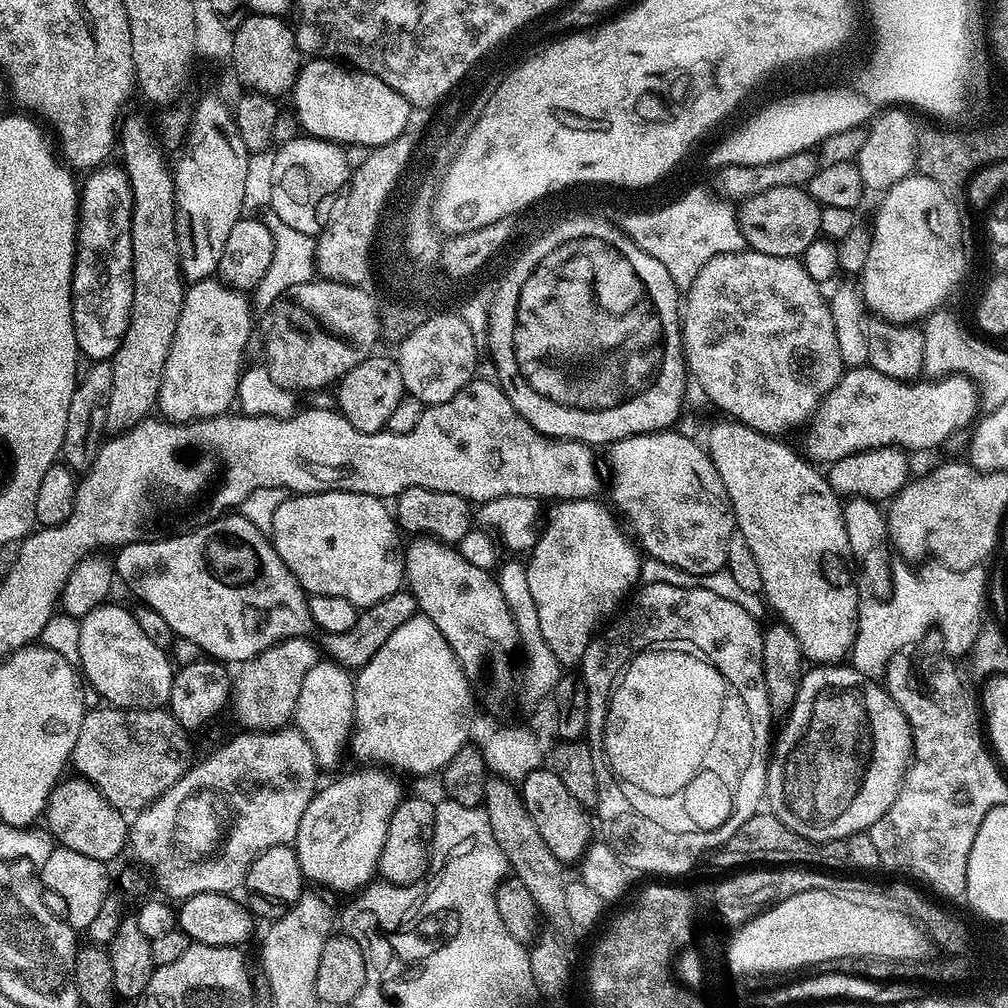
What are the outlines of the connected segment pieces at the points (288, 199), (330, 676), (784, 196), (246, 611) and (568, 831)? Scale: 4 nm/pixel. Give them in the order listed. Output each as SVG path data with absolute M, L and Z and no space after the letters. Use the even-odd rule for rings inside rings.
M300 134L295 140L279 145L274 152L273 194L271 211L286 222L286 226L297 226L296 203L314 204L327 192L343 189L350 179L350 164L344 157L345 149L331 140L318 140L314 136Z
M324 658L313 666L306 678L302 678L302 690L298 690L298 702L296 703L296 715L294 717L294 727L306 738L310 744L310 750L316 759L317 769L332 768L340 759L350 744L352 734L352 721L354 720L354 690L352 689L354 680L349 669L341 668L339 664L331 659Z
M795 183L774 186L762 194L739 201L736 220L744 235L745 245L766 255L803 257L806 246L821 235L821 205L803 187L796 187Z
M225 514L201 528L125 544L115 553L114 567L119 583L124 583L141 605L158 610L173 634L197 643L205 657L232 666L254 658L279 640L308 636L314 628L303 586L284 565L271 539L241 514Z
M547 766L536 768L523 779L522 795L534 827L538 829L538 834L542 834L542 842L546 842L550 854L554 854L554 858L558 858L565 866L575 865L594 836L594 820L589 809L580 804L578 798L566 790L566 786L562 786L558 774L554 774Z

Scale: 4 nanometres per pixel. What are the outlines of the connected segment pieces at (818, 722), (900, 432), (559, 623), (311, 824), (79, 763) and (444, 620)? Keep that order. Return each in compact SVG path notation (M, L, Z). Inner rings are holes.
M812 666L805 671L798 686L794 706L788 711L787 717L783 721L785 724L784 729L780 732L780 737L775 737L774 747L771 749L770 759L766 767L768 802L770 804L768 806L772 815L777 816L786 826L790 826L790 830L794 830L794 834L802 834L802 838L807 840L847 840L855 832L867 832L874 822L878 822L878 818L882 818L882 814L886 814L886 810L890 810L894 798L898 798L898 790L904 781L904 774L914 756L912 727L908 724L906 714L902 714L902 710L894 702L891 691L887 687L885 689L880 688L884 686L881 686L877 681L867 680L862 674L856 672L855 667L844 667Z
M852 366L814 413L820 444L828 444L828 448L816 448L816 440L812 440L812 452L824 452L829 465L871 448L936 450L973 414L974 404L976 408L974 386L965 375L948 374L935 382L905 382L886 378L870 366Z
M588 500L553 503L549 507L552 509L549 512L547 509L546 512L548 525L545 528L543 525L542 531L537 535L536 545L527 557L529 560L526 560L530 598L534 598L534 606L538 610L538 626L542 626L540 637L544 639L546 646L550 646L550 654L554 654L556 663L561 666L579 665L594 633L621 607L622 601L637 587L640 580L642 556L637 545L624 537L624 532L618 525L612 524L610 513L595 512L588 506Z
M364 766L361 772L348 772L337 778L333 784L319 789L313 796L310 806L306 806L306 814L302 814L302 822L298 822L296 835L296 857L305 881L312 880L321 889L333 888L336 892L355 893L365 887L377 875L382 846L386 842L386 830L394 810L402 799L400 784L391 776L391 771L380 766Z
M102 706L104 708L89 707L82 718L82 730L78 730L78 742L74 742L74 750L72 751L71 767L77 768L79 775L83 779L88 780L96 789L109 800L114 807L120 809L125 814L135 814L141 812L147 804L152 803L157 796L161 796L170 786L174 786L174 782L178 782L178 778L182 778L187 774L190 765L193 763L192 744L188 741L189 733L185 728L172 717L171 711L159 708L119 708L113 706Z
M421 535L412 538L408 549L402 552L404 558L404 579L407 591L416 600L417 609L436 627L444 642L454 650L460 670L473 689L489 704L496 708L504 700L508 687L512 684L512 651L518 648L518 633L512 611L506 606L506 598L500 589L499 579L489 569L474 566L451 544L433 540L431 536Z

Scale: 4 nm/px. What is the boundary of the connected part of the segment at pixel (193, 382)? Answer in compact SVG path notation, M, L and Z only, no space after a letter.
M219 279L198 280L185 287L182 314L178 314L174 340L170 342L170 352L166 354L160 389L156 395L158 412L163 419L173 424L188 424L192 420L223 416L231 409L228 408L231 404L233 407L240 374L246 364L244 347L252 336L252 312L254 308L249 297L220 283Z

